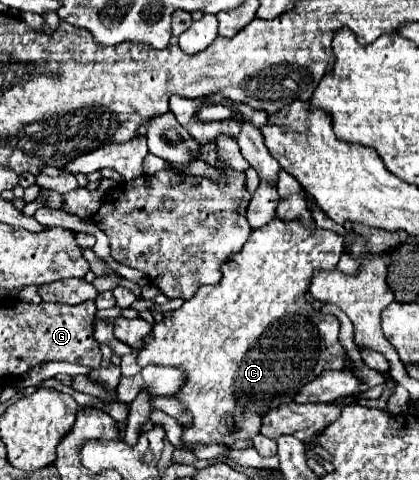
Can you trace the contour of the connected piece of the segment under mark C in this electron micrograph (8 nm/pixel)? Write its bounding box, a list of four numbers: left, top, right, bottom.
[138,219,344,453]

